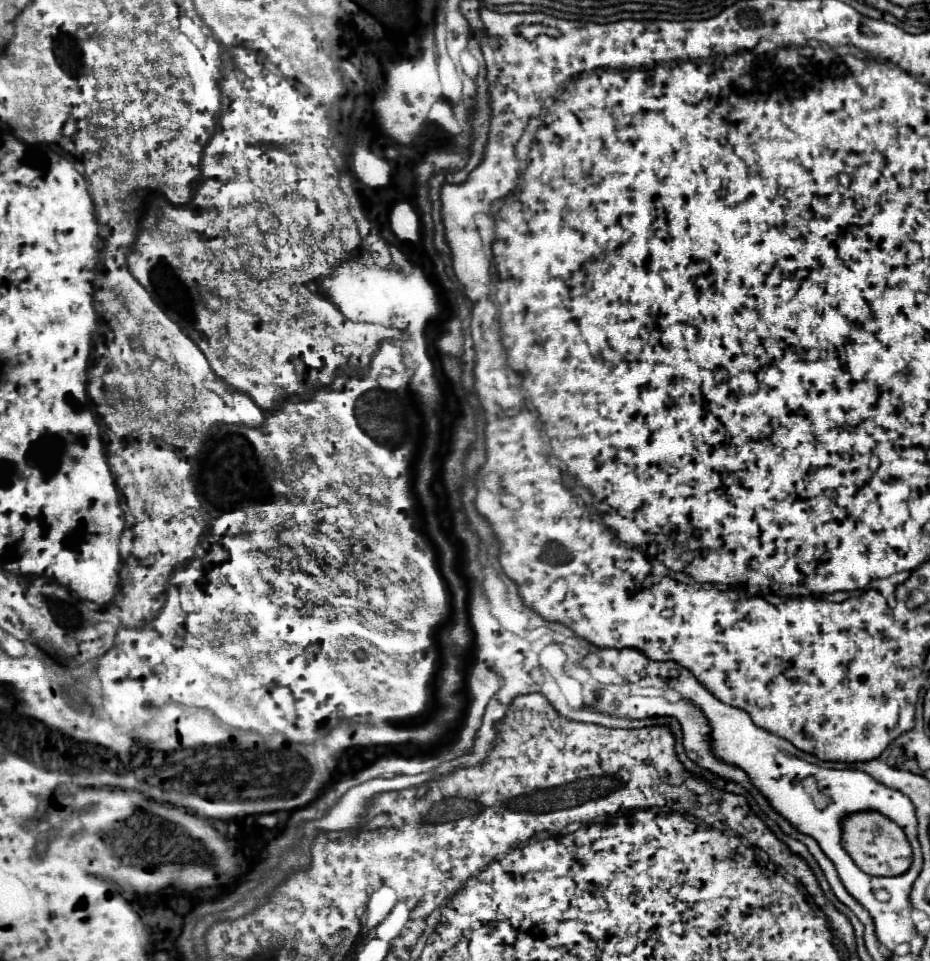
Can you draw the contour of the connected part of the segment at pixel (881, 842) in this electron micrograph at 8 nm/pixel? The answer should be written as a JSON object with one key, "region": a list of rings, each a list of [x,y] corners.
{"region":[[[854,812],[844,816],[842,820],[842,846],[854,860],[854,864],[870,874],[870,876],[896,876],[908,870],[912,860],[912,848],[904,838],[900,826],[896,826],[890,818],[882,816],[880,812]]]}

